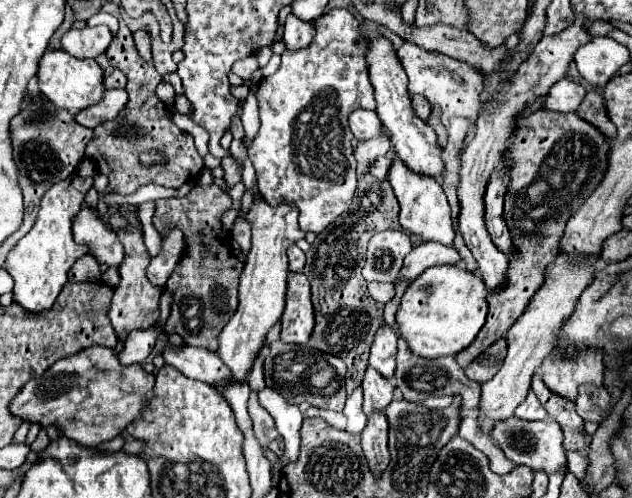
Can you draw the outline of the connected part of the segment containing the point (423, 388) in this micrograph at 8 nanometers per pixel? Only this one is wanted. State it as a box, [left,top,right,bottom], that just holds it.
[395,339,481,409]

